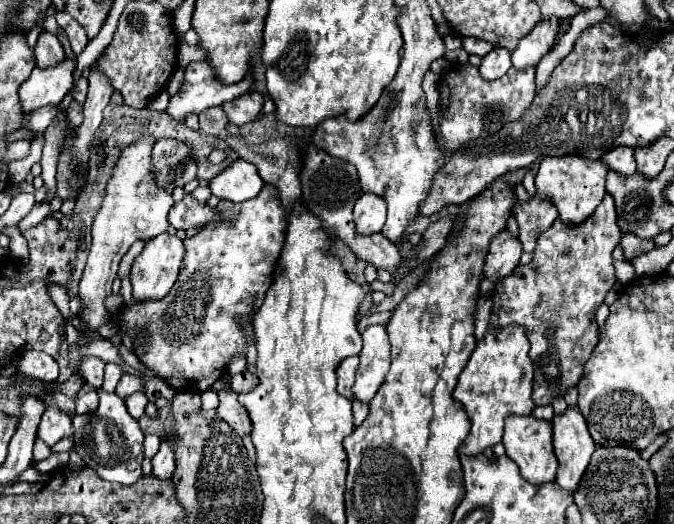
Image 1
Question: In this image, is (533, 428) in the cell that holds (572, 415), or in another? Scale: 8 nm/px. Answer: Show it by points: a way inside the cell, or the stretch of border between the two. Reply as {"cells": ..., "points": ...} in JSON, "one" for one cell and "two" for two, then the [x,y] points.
{"cells":"two","points":[[550,421],[552,425],[552,444],[554,447],[555,455],[558,459],[558,469],[556,472],[555,482]]}

